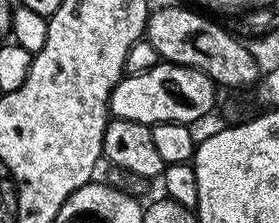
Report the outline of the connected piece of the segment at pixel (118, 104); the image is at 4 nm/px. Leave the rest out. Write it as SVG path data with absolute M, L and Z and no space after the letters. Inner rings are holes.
M157 62L150 70L134 72L119 80L110 94L108 111L117 120L142 122L149 126L162 122L192 126L215 106L216 92L217 85L202 70Z

